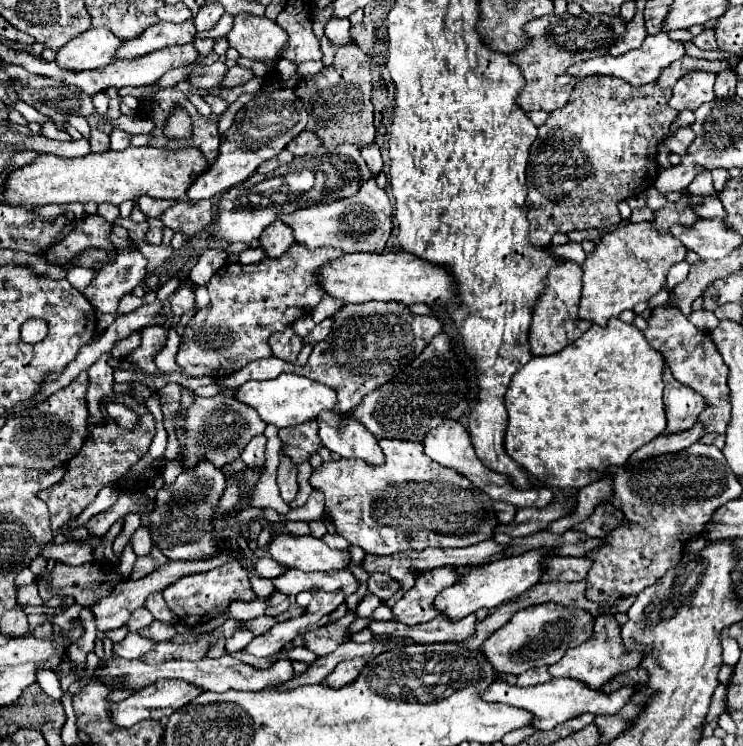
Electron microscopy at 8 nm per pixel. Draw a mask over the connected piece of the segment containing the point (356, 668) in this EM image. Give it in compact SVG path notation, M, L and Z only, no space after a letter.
M359 658L345 660L327 676L325 684L331 686L331 688L343 688L343 686L351 684L353 680L357 680L357 676L363 670L363 666L365 666L365 660L359 660Z

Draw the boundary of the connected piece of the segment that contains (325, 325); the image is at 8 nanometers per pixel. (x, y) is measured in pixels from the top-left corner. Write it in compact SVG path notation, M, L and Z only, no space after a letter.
M325 318L321 324L317 324L317 326L303 338L303 344L309 344L309 346L319 344L319 342L329 334L329 330L331 330L331 322L333 322L333 320Z

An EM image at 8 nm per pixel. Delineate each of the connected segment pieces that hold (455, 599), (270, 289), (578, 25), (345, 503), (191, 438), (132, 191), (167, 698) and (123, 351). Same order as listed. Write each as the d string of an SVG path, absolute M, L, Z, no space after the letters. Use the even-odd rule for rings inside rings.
M527 550L519 556L503 558L503 560L497 560L497 562L489 562L485 566L473 568L473 572L461 576L457 580L457 584L439 592L433 606L439 614L443 614L451 622L457 622L457 620L465 618L465 616L477 612L479 608L493 610L499 604L515 600L517 596L521 596L525 590L529 590L533 584L539 582L541 574L543 574L541 562L543 562L545 556L547 556L547 550Z
M293 244L281 258L263 258L261 262L243 266L227 264L207 284L211 304L199 310L185 326L185 336L177 352L177 364L185 376L219 376L219 370L231 374L245 364L271 356L267 344L273 332L281 332L309 312L309 306L317 306L323 292L317 288L315 270L329 260L341 256L337 248L307 250L301 244Z
M569 12L557 16L541 16L523 28L525 36L529 38L527 46L519 52L509 54L509 60L513 60L527 82L527 88L523 88L517 96L517 104L529 112L529 110L543 110L553 112L557 108L563 108L567 104L567 98L571 94L571 86L557 88L555 78L557 74L563 74L571 64L587 58L595 58L599 54L607 54L609 48L615 44L619 34L625 32L625 22L621 22L617 16L605 16L605 14L589 14L581 12L577 16L571 16Z
M379 440L379 448L383 450L385 454L385 464L381 466L369 466L369 464L363 464L361 460L347 460L347 458L341 458L341 460L331 460L331 462L323 462L319 468L313 468L311 472L311 478L309 478L309 484L323 492L325 496L325 512L329 514L329 518L333 520L335 524L335 530L339 536L343 536L345 540L349 540L353 546L359 546L363 548L367 554L375 554L375 556L389 556L389 554L395 554L395 552L403 552L403 550L425 550L429 546L433 548L465 548L465 546L471 546L471 544L477 544L477 542L483 542L483 540L489 540L493 536L493 530L495 526L499 524L497 518L495 518L495 512L493 508L489 506L489 500L487 498L479 498L479 494L485 494L485 492L479 492L479 488L475 488L465 476L449 470L449 468L441 468L439 464L435 464L431 458L427 458L423 454L423 446L419 442L407 442L407 440Z
M211 396L211 398L197 398L193 406L187 412L187 420L183 418L183 412L179 410L179 414L175 416L175 426L177 426L177 438L179 442L185 444L185 466L193 468L201 458L211 460L211 464L215 464L215 468L223 468L225 464L237 460L241 456L241 450L249 444L249 440L257 434L263 434L265 430L265 422L259 418L259 414L241 404L235 396ZM181 426L187 426L187 430L183 430Z
M129 146L123 152L109 150L105 154L87 154L79 158L65 158L65 156L55 156L55 154L39 154L31 164L15 170L3 184L3 202L9 206L25 206L27 210L35 210L45 204L73 204L73 202L95 202L95 204L115 204L119 206L125 200L137 200L139 196L151 196L151 198L171 198L171 200L181 200L181 202L191 202L187 198L187 188L193 182L193 176L201 174L207 170L207 160L201 156L199 150L195 148L183 148L183 150L165 150L165 148L135 148Z
M159 680L149 684L119 704L111 704L111 722L121 728L131 728L141 720L165 722L173 712L189 704L201 694L201 688L191 686L183 680Z
M137 332L137 334L131 334L131 336L123 338L123 340L119 340L119 344L115 344L111 354L113 356L129 356L135 348L139 348L139 344L141 344L141 336Z

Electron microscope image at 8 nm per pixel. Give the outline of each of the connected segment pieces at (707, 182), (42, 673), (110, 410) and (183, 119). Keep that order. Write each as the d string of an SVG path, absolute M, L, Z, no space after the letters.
M703 170L699 172L699 176L695 176L695 180L689 184L689 190L697 196L711 196L715 194L715 188L713 188L713 182L711 182L711 176L709 176L709 170Z
M38 670L37 683L42 690L53 700L60 701L63 696L60 680L58 676L51 670Z
M107 402L107 414L125 430L133 430L139 424L137 414L129 406L119 402Z
M175 106L175 110L171 112L171 116L165 122L165 132L163 132L169 140L187 140L193 136L193 126L191 126L191 118L189 114Z

